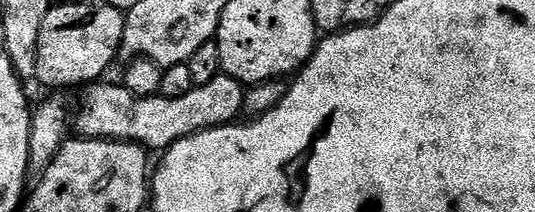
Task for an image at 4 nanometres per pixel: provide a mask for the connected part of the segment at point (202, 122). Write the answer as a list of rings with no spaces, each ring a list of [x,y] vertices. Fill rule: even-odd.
[[[217,72],[212,75],[209,82],[193,85],[186,96],[177,98],[162,98],[147,94],[135,94],[130,92],[123,84],[116,86],[109,80],[97,80],[87,87],[88,95],[80,102],[80,115],[75,115],[74,130],[81,138],[113,138],[116,142],[137,142],[149,151],[163,152],[173,146],[178,140],[182,140],[191,134],[197,134],[200,130],[209,130],[219,126],[231,126],[244,114],[245,83],[240,82],[234,76]]]

